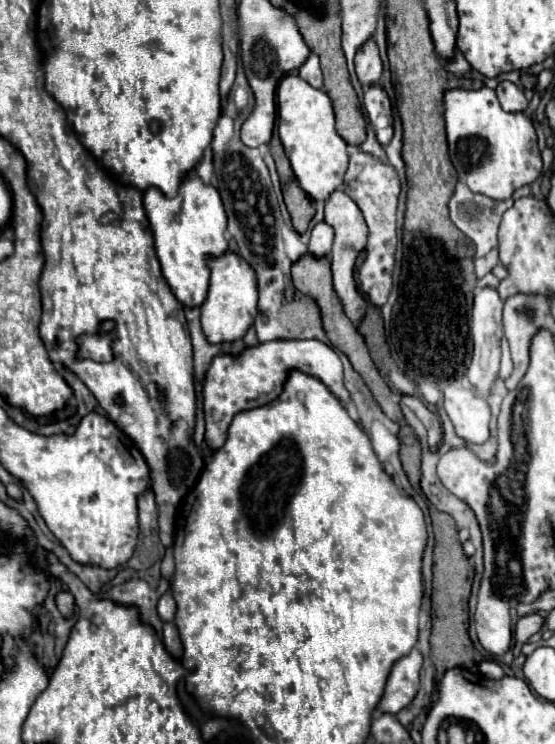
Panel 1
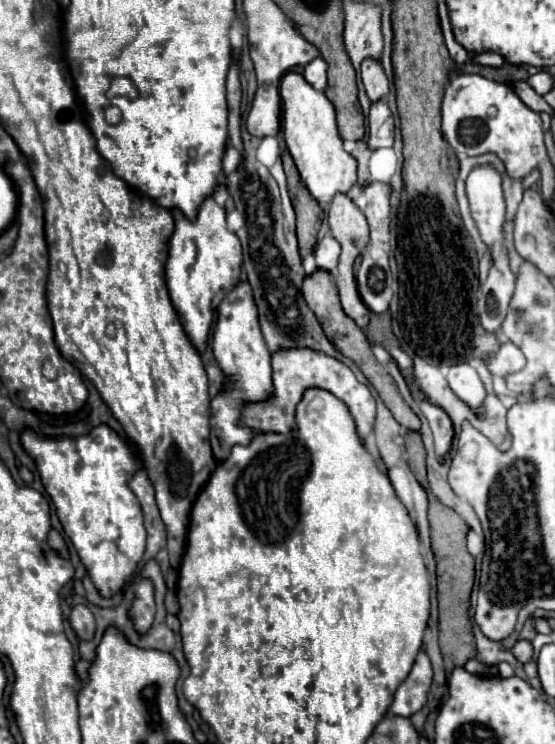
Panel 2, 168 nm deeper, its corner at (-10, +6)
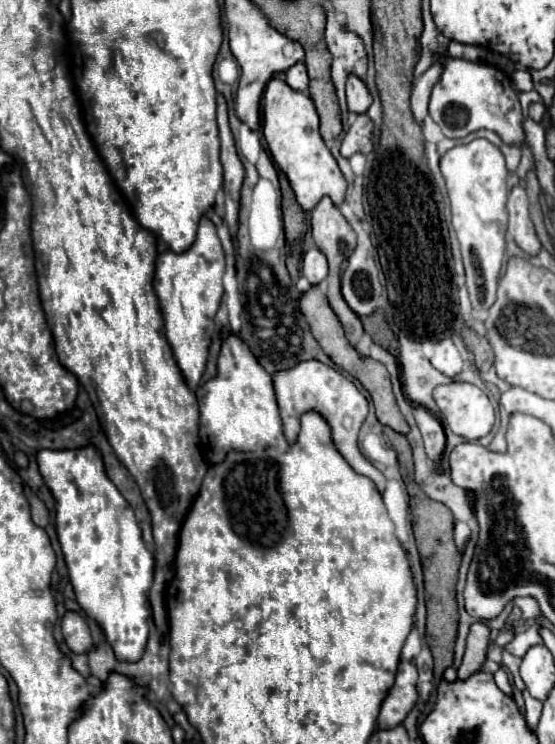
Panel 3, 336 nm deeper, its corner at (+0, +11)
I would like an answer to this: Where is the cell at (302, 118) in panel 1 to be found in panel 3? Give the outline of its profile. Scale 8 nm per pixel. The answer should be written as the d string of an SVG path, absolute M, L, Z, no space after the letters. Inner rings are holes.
M271 79L263 95L263 137L273 161L287 175L303 211L311 211L325 195L331 197L333 205L343 203L347 181L319 135L319 117L309 95L293 91L281 79Z

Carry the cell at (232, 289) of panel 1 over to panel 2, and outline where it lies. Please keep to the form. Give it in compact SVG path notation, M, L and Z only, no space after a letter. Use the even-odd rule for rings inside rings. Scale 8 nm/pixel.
M239 282L223 298L217 310L217 324L213 330L213 354L227 378L227 386L211 400L211 448L219 462L227 460L235 444L249 444L253 438L251 428L239 428L239 414L245 402L265 400L271 390L271 352L263 342L259 330L259 314L255 310L255 300L251 294L251 284Z

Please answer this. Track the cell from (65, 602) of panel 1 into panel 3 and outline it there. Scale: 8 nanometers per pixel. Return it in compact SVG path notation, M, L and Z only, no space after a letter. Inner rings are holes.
M69 611L63 617L61 629L63 629L65 643L73 653L89 653L89 649L93 647L93 641L91 641L89 627L87 627L87 623L85 623L85 619L81 615Z

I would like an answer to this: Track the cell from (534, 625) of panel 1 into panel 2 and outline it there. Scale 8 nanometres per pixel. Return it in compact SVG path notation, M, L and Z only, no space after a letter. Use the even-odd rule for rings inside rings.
M519 640L519 642L511 648L511 652L513 652L515 658L517 658L519 662L523 662L523 664L533 658L533 646L531 646L529 640Z

